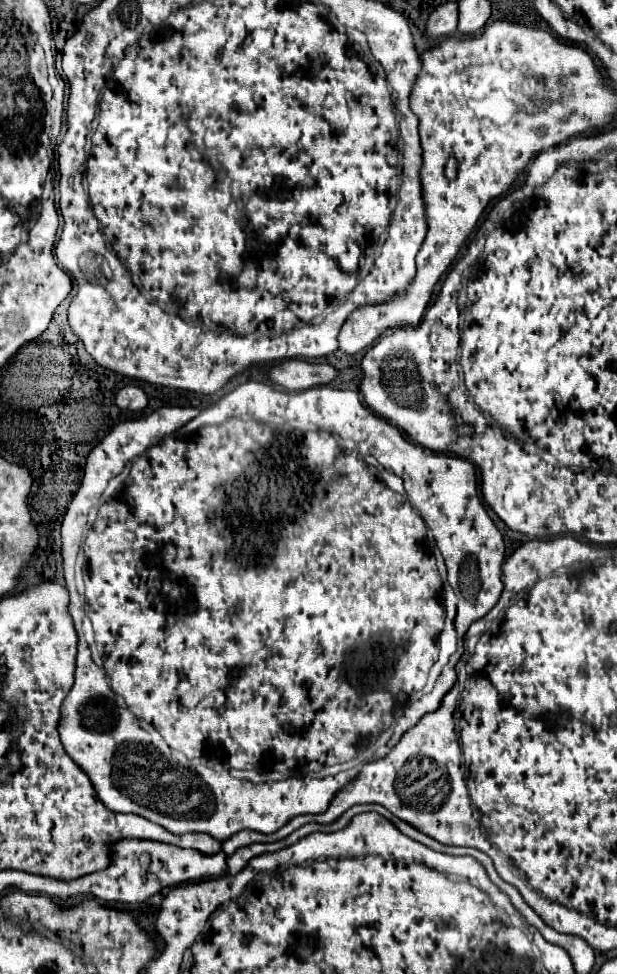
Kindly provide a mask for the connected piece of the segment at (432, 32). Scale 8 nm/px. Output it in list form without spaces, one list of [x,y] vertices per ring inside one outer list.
[[[457,3],[439,5],[427,19],[425,35],[427,37],[449,37],[457,31]]]

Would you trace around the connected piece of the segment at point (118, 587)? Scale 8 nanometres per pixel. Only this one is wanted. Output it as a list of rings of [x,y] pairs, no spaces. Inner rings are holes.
[[[249,380],[246,383],[239,385],[235,390],[223,396],[217,403],[214,403],[206,408],[201,410],[192,406],[182,407],[182,406],[165,406],[161,407],[151,415],[147,417],[141,417],[143,421],[147,421],[147,429],[149,429],[149,437],[153,435],[153,439],[159,439],[158,443],[155,445],[149,445],[147,450],[142,455],[135,457],[127,463],[125,459],[125,435],[129,435],[129,427],[137,427],[137,423],[133,421],[123,421],[119,423],[117,427],[113,427],[105,439],[93,447],[93,451],[89,453],[87,457],[87,465],[85,465],[85,475],[83,475],[83,481],[79,485],[79,491],[75,493],[67,513],[65,513],[65,519],[63,519],[63,525],[61,525],[61,555],[63,555],[63,571],[65,571],[65,581],[67,581],[67,589],[69,589],[69,613],[73,619],[74,627],[78,636],[78,646],[77,646],[77,669],[75,669],[75,685],[73,689],[69,691],[65,703],[63,703],[63,719],[61,719],[61,725],[59,725],[59,733],[61,733],[61,743],[65,747],[65,751],[77,761],[77,765],[81,769],[85,769],[85,773],[89,775],[99,799],[105,803],[107,809],[111,811],[119,811],[119,813],[135,813],[135,815],[141,815],[161,827],[165,827],[167,831],[175,833],[175,835],[183,835],[183,833],[207,833],[219,841],[225,841],[229,839],[231,835],[235,835],[237,831],[243,831],[243,829],[253,829],[253,831],[261,831],[261,833],[273,833],[277,829],[281,829],[291,817],[295,815],[303,815],[303,813],[323,813],[333,795],[343,787],[347,785],[357,773],[359,769],[365,765],[365,761],[371,761],[375,757],[383,757],[389,753],[389,749],[393,749],[401,735],[411,729],[425,713],[431,713],[439,707],[441,703],[441,697],[453,687],[457,675],[455,675],[455,663],[459,661],[461,653],[463,653],[463,647],[461,647],[461,641],[463,641],[463,635],[465,631],[469,629],[469,625],[481,617],[485,617],[493,607],[495,603],[499,601],[499,595],[503,591],[503,581],[501,581],[501,563],[505,559],[505,543],[503,543],[503,537],[499,533],[499,529],[495,527],[495,523],[491,521],[491,517],[487,515],[481,499],[479,499],[479,491],[477,491],[477,475],[475,475],[475,465],[471,465],[467,459],[461,459],[461,457],[451,457],[451,455],[443,455],[443,453],[431,453],[429,449],[413,443],[413,441],[407,441],[405,435],[395,427],[391,425],[389,421],[385,421],[383,417],[379,417],[377,413],[373,413],[369,407],[365,407],[361,401],[359,401],[359,394],[357,391],[339,391],[339,389],[331,389],[331,387],[312,387],[311,389],[297,391],[279,391],[275,387],[271,387],[271,384]],[[427,551],[433,554],[436,558],[440,557],[445,562],[445,567],[447,569],[447,582],[455,595],[457,595],[457,617],[455,617],[455,627],[457,627],[457,633],[459,633],[459,649],[451,655],[449,663],[441,669],[441,675],[433,687],[431,693],[427,695],[421,695],[417,701],[409,703],[409,707],[405,707],[405,715],[401,715],[399,719],[395,719],[395,709],[397,709],[397,701],[399,697],[411,697],[413,693],[421,691],[427,683],[427,673],[429,669],[433,667],[433,663],[437,661],[437,641],[439,641],[439,633],[443,631],[443,619],[445,619],[445,607],[441,603],[441,595],[443,595],[443,579],[437,571],[437,565],[435,565],[435,557],[429,557]],[[125,663],[129,665],[129,673],[125,673]],[[381,735],[389,735],[389,739],[385,743],[381,743]],[[357,741],[359,741],[359,749],[361,745],[365,745],[365,759],[347,769],[347,771],[341,771],[337,775],[329,775],[329,777],[311,777],[311,767],[309,767],[309,761],[317,759],[319,765],[313,765],[313,767],[325,767],[325,765],[335,765],[335,763],[345,763],[349,759],[353,759],[357,755]],[[247,771],[257,771],[257,773],[269,773],[269,771],[281,771],[281,773],[295,773],[287,779],[281,779],[281,781],[261,781],[261,783],[253,783],[247,779]]]

